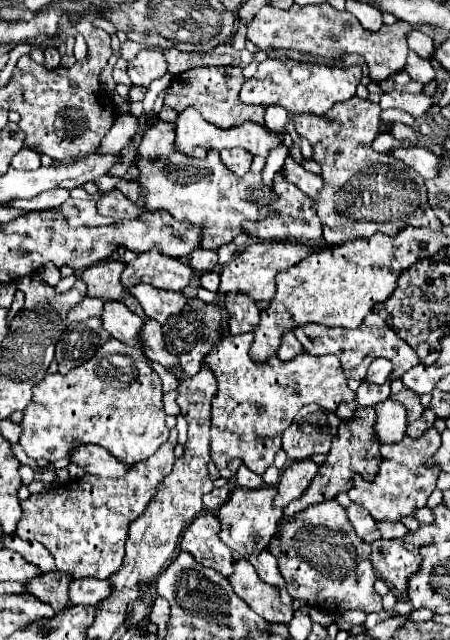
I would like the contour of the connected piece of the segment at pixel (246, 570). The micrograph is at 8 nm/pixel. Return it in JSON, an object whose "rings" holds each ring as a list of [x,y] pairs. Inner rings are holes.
{"rings":[[[239,558],[235,562],[235,572],[229,576],[229,584],[233,586],[233,592],[247,602],[251,610],[255,610],[261,618],[269,622],[283,622],[289,624],[293,618],[293,606],[285,604],[281,600],[281,594],[275,586],[265,584],[255,568],[249,564],[249,560]]]}

